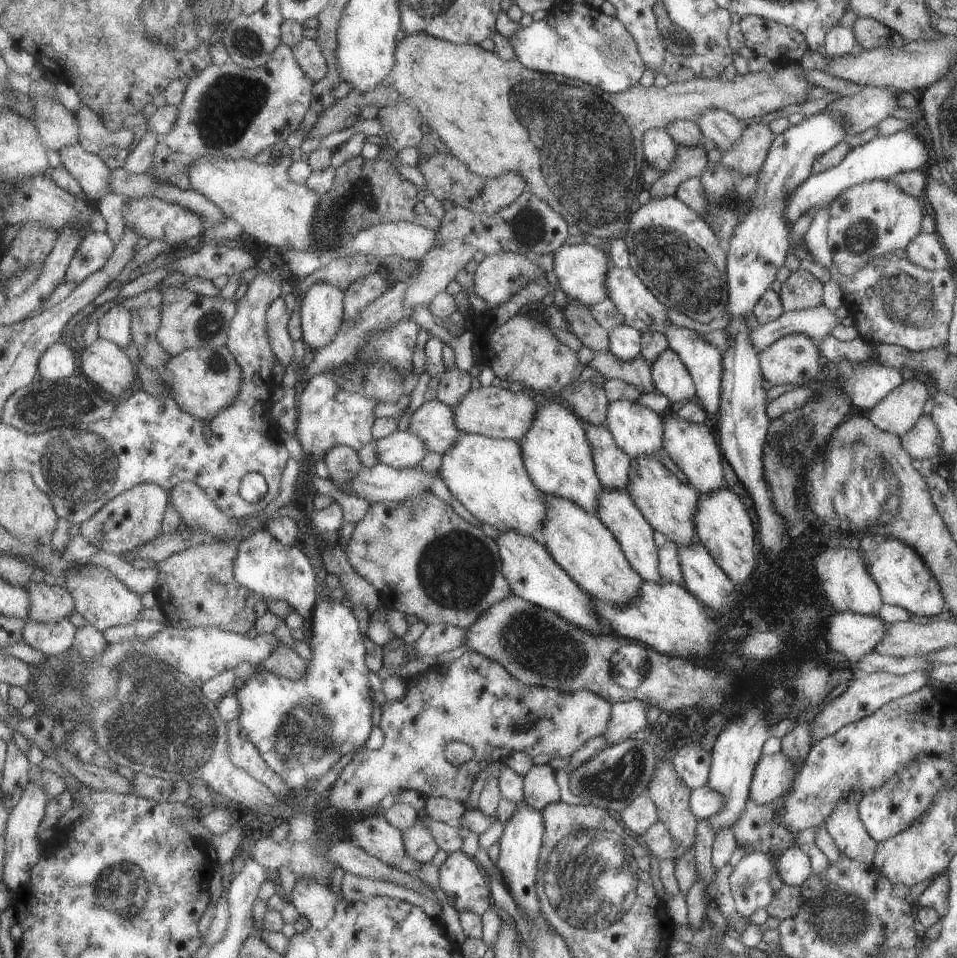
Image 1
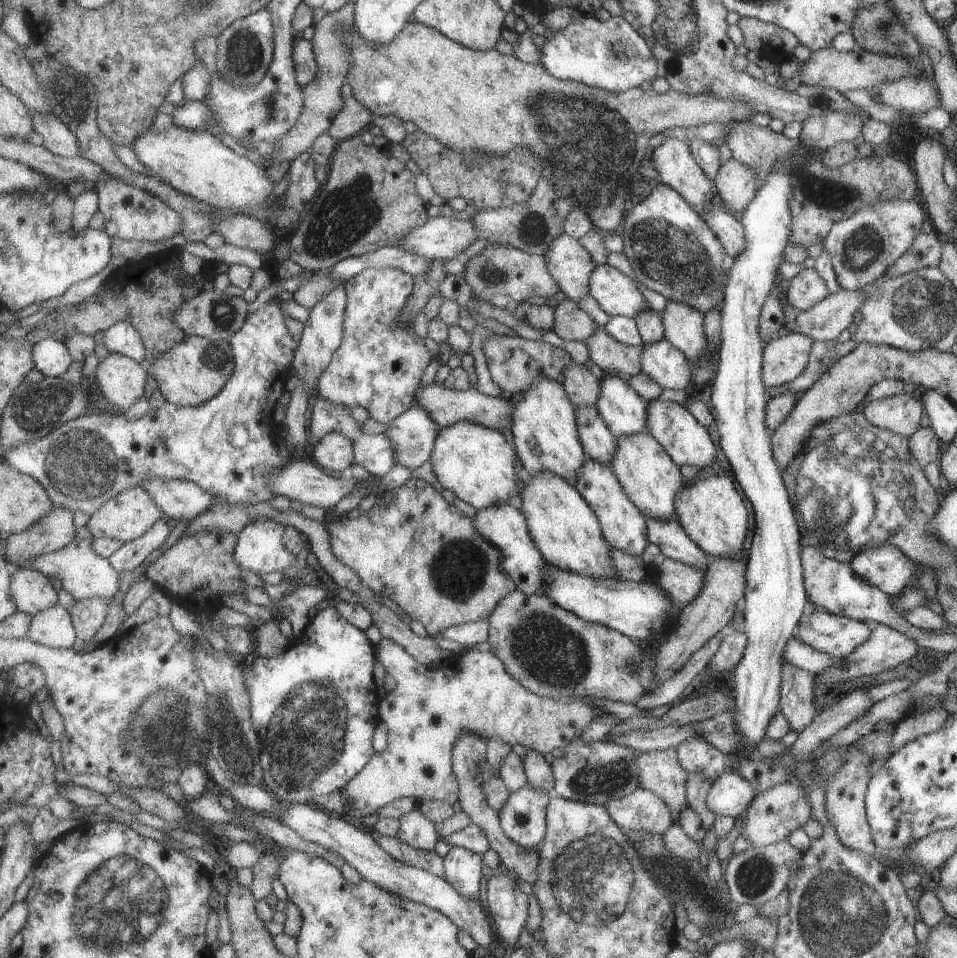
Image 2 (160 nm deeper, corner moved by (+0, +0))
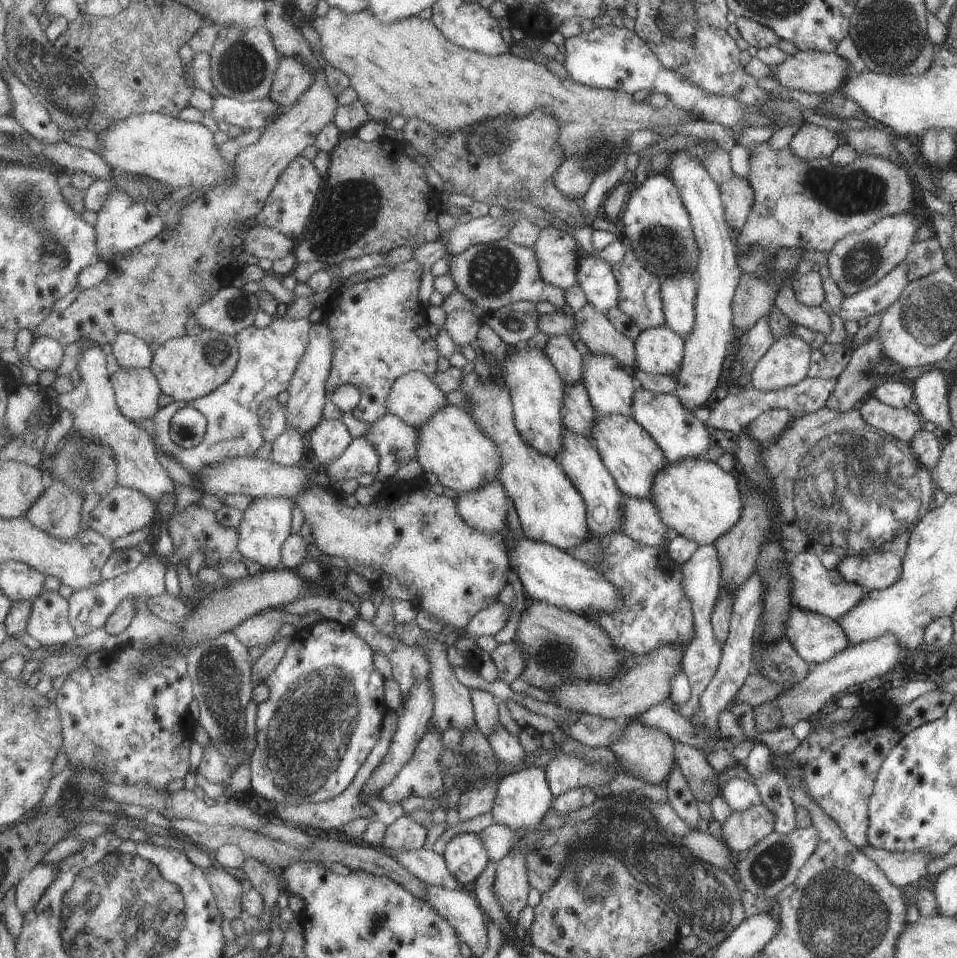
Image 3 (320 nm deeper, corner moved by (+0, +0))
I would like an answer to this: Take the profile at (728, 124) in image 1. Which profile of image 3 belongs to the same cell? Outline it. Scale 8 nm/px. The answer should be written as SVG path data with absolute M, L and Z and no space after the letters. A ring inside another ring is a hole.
M756 142L750 152L750 172L748 181L756 192L753 211L746 218L744 227L735 233L736 251L740 248L768 248L778 252L780 249L804 249L830 253L846 234L867 230L874 222L890 214L905 214L911 209L912 182L910 176L888 158L859 155L847 166L835 166L829 158L804 159L794 154L790 146L774 150L765 142Z

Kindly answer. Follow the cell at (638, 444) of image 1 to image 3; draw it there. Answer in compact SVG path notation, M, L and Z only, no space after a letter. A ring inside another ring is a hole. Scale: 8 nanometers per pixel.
M590 354L583 358L584 372L583 383L588 391L592 406L600 416L628 416L634 419L633 402L639 385L636 383L633 372L626 370L615 358Z

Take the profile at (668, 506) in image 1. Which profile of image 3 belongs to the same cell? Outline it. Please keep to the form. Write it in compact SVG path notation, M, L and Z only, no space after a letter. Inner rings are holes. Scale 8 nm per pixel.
M612 414L596 418L592 426L594 445L600 451L601 458L609 467L610 474L616 479L624 496L651 500L654 498L654 485L657 477L669 468L665 452L658 446L657 440L633 418Z

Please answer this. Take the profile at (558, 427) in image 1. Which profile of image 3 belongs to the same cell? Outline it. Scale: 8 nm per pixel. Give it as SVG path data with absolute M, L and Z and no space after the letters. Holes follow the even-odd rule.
M526 344L514 347L514 354L506 358L504 366L501 382L512 395L513 415L522 438L534 450L541 451L548 458L556 458L556 454L562 454L565 449L563 409L567 388L564 379L544 350L526 347Z

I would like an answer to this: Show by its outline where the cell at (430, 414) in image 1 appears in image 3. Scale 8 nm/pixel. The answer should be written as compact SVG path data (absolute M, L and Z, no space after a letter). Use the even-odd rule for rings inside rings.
M390 413L376 422L366 436L382 454L381 468L375 476L378 482L396 476L409 460L418 459L422 450L421 428L412 426L398 414Z

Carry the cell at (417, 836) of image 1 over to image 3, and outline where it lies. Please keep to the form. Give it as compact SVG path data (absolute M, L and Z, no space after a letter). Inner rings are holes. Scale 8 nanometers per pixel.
M405 815L390 825L383 848L391 853L396 850L408 852L425 848L428 840L428 828L422 822Z

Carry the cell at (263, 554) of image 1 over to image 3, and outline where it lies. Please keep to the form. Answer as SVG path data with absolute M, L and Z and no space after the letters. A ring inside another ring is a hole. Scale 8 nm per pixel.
M258 497L253 500L253 503L245 511L246 516L240 527L241 543L239 549L246 558L260 563L265 570L278 569L283 566L283 550L286 541L292 536L296 503L298 503L296 500L280 497Z

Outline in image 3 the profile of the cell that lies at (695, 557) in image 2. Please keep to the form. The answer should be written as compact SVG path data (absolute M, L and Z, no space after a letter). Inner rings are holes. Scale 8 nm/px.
M625 496L626 520L623 534L646 546L666 546L673 529L660 518L656 504L651 500Z

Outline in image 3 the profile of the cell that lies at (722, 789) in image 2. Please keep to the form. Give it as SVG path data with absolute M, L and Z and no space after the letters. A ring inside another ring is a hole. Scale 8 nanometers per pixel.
M730 778L720 788L719 795L728 802L728 806L734 812L742 812L750 806L763 804L756 784L750 780L744 780L744 778Z

